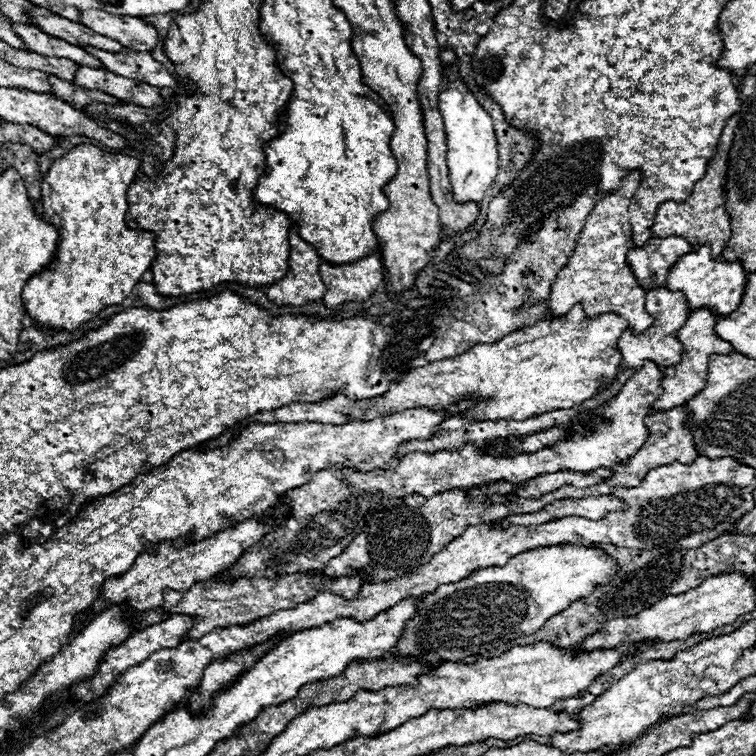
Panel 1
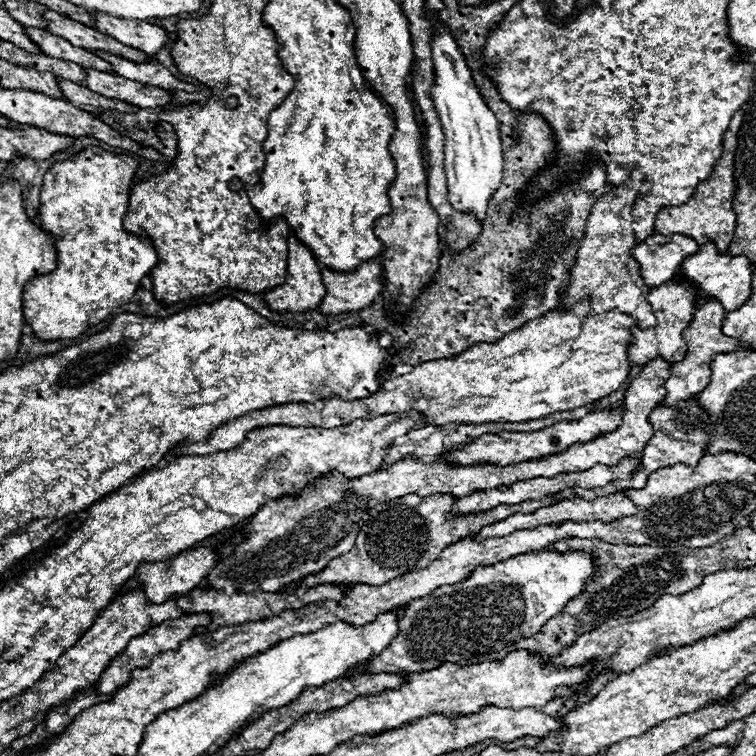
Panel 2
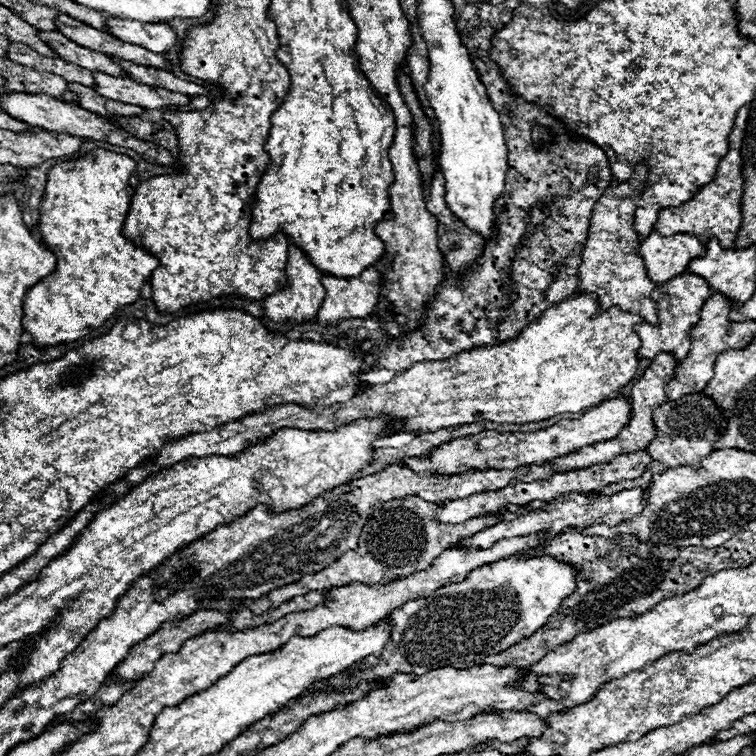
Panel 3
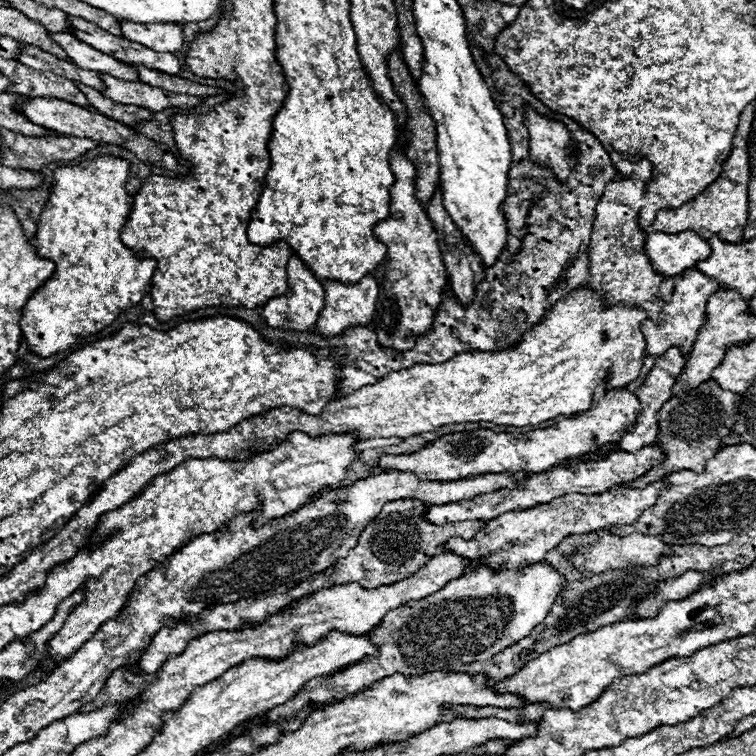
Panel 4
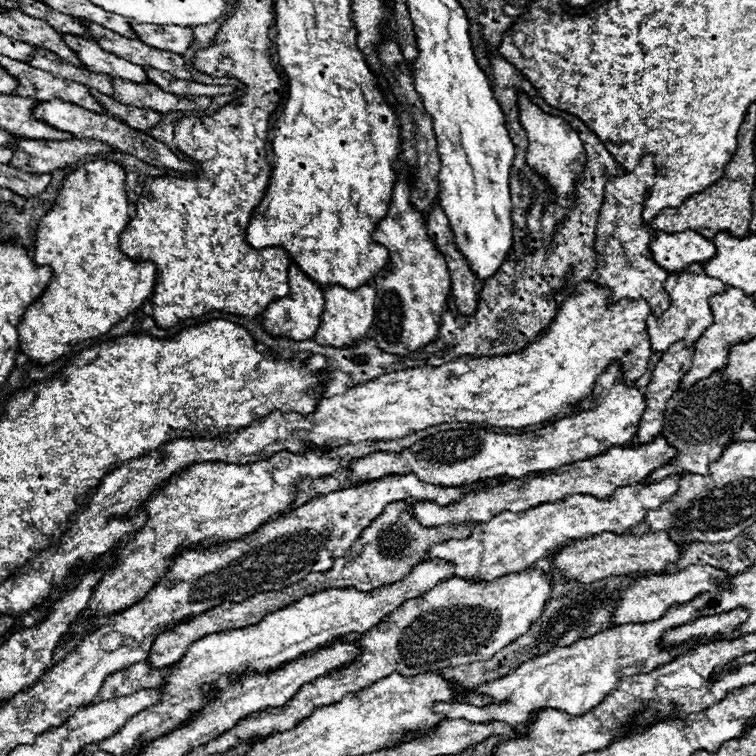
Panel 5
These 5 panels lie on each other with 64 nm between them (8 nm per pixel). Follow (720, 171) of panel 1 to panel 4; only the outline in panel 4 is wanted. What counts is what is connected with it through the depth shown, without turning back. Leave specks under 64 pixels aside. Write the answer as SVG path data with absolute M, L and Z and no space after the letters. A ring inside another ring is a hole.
M752 106L744 108L740 114L740 122L736 128L736 134L732 138L732 154L728 156L728 160L722 164L722 176L720 180L712 182L708 188L704 188L698 196L694 196L690 202L682 204L680 208L674 208L670 214L670 208L664 208L656 214L656 220L652 224L654 230L664 232L664 234L676 234L676 232L684 232L684 230L694 230L700 238L710 240L712 236L718 236L724 242L740 242L742 240L742 228L748 222L748 180L750 180L750 166L748 166L748 154L746 154L746 140L748 140L748 132L752 126Z

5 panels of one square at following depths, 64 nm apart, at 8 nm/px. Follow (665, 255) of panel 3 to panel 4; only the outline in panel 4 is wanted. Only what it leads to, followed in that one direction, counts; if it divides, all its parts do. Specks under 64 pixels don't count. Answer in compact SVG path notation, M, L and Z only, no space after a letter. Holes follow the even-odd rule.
M692 230L680 234L652 232L646 236L644 248L652 268L664 278L692 268L698 260L704 260L710 254L708 242Z

